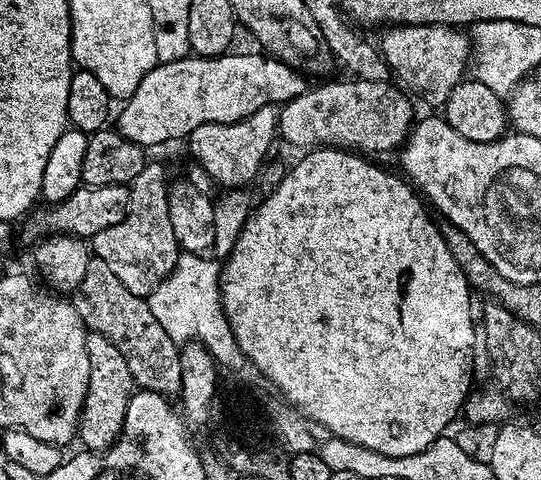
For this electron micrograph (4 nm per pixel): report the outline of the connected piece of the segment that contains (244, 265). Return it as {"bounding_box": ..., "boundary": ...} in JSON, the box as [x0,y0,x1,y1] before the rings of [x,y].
{"bounding_box":[220,147,478,456],"boundary":[[[316,147],[311,151],[305,152],[304,157],[297,163],[293,169],[289,168],[284,174],[282,183],[278,183],[278,187],[269,197],[263,198],[253,208],[252,214],[248,217],[244,229],[238,235],[238,239],[234,243],[231,253],[227,254],[226,260],[223,262],[222,272],[220,275],[220,296],[224,302],[224,314],[228,316],[230,327],[234,331],[234,339],[238,339],[238,347],[248,357],[250,363],[254,363],[254,367],[258,367],[258,371],[264,376],[265,382],[270,386],[273,385],[275,392],[284,398],[303,416],[307,418],[313,426],[321,425],[325,429],[325,434],[333,437],[340,437],[342,441],[349,441],[357,444],[358,447],[370,448],[371,451],[381,452],[382,455],[388,456],[410,456],[418,455],[420,452],[426,451],[437,440],[445,436],[448,424],[457,416],[461,416],[464,402],[468,399],[468,394],[473,388],[472,367],[474,360],[472,352],[474,345],[478,342],[478,325],[470,315],[470,303],[474,296],[473,290],[468,284],[466,275],[458,267],[458,263],[454,263],[454,255],[450,255],[450,247],[446,247],[446,239],[440,234],[440,225],[432,222],[428,218],[429,210],[426,208],[425,202],[418,196],[417,190],[403,176],[395,177],[392,173],[387,173],[384,169],[379,169],[375,165],[375,160],[369,159],[367,156],[361,155],[356,151],[349,151],[343,147]]]}

